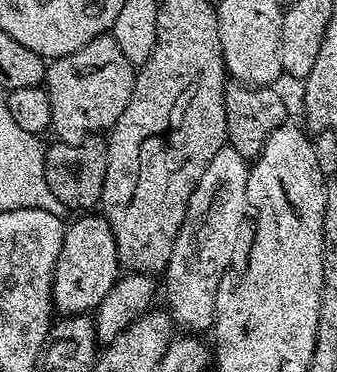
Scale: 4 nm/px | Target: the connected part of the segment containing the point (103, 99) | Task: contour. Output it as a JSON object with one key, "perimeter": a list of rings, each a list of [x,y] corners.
{"perimeter":[[[110,33],[89,40],[89,44],[77,52],[54,59],[47,67],[45,79],[49,104],[53,108],[54,137],[60,142],[77,144],[85,137],[110,131],[133,96],[136,73],[136,67],[125,60],[125,52],[121,52]]]}

